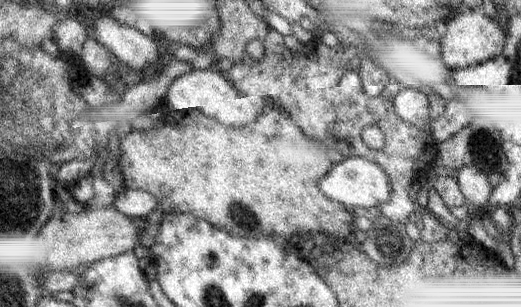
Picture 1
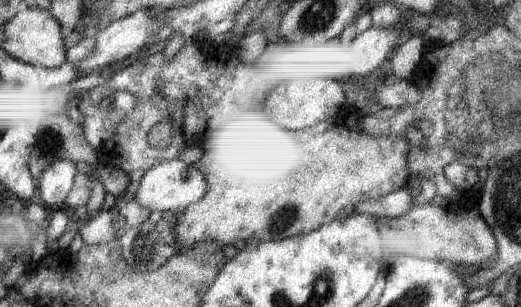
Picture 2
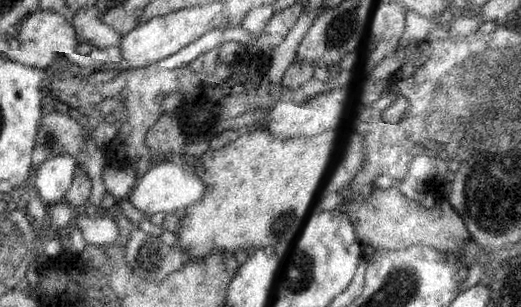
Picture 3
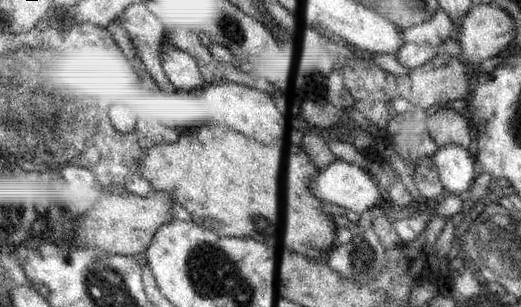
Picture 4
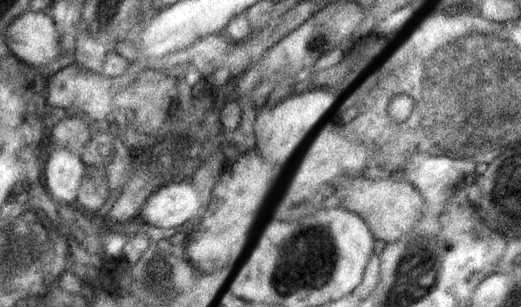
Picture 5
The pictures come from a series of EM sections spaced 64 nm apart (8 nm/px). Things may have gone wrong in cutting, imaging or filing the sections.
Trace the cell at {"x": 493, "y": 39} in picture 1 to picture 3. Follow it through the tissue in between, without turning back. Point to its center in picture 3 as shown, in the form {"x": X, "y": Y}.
{"x": 46, "y": 40}

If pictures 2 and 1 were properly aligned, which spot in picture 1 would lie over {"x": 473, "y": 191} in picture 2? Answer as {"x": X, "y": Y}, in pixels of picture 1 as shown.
{"x": 59, "y": 190}

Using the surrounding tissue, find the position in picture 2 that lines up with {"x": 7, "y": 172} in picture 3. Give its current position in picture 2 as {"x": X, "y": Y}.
{"x": 9, "y": 172}

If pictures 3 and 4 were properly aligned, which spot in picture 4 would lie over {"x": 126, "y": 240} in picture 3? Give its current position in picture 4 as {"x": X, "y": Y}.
{"x": 384, "y": 236}

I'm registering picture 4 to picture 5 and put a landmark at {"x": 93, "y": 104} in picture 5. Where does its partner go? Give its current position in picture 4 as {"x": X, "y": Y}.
{"x": 426, "y": 96}

